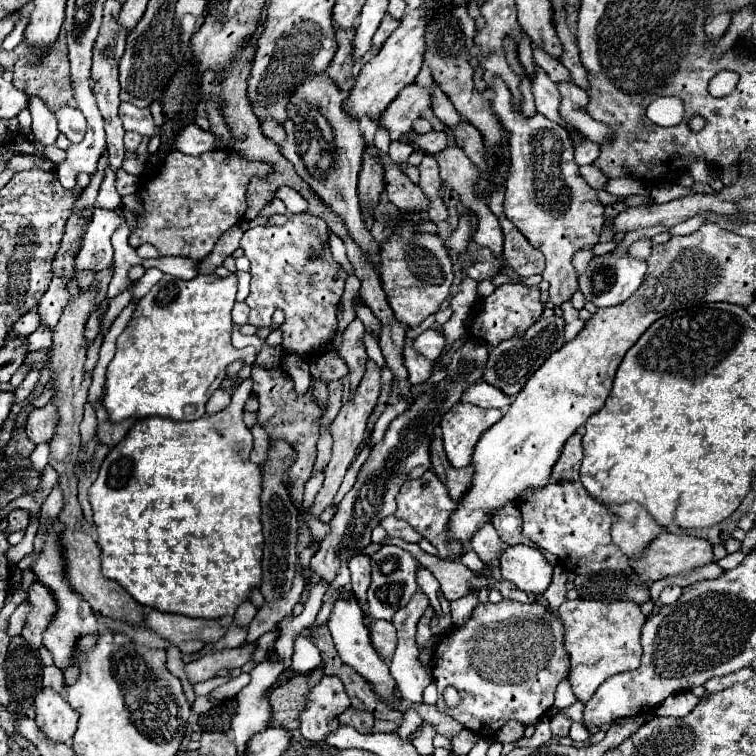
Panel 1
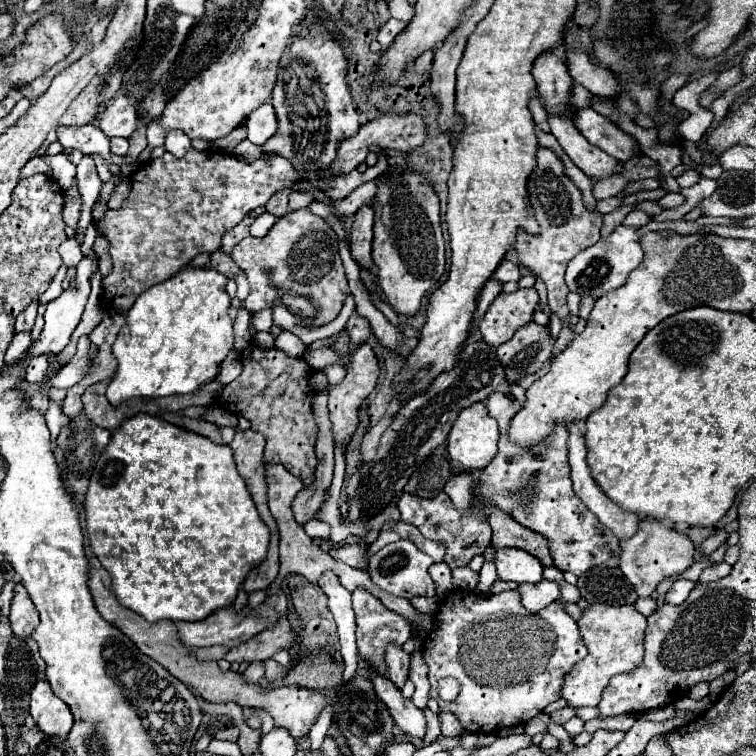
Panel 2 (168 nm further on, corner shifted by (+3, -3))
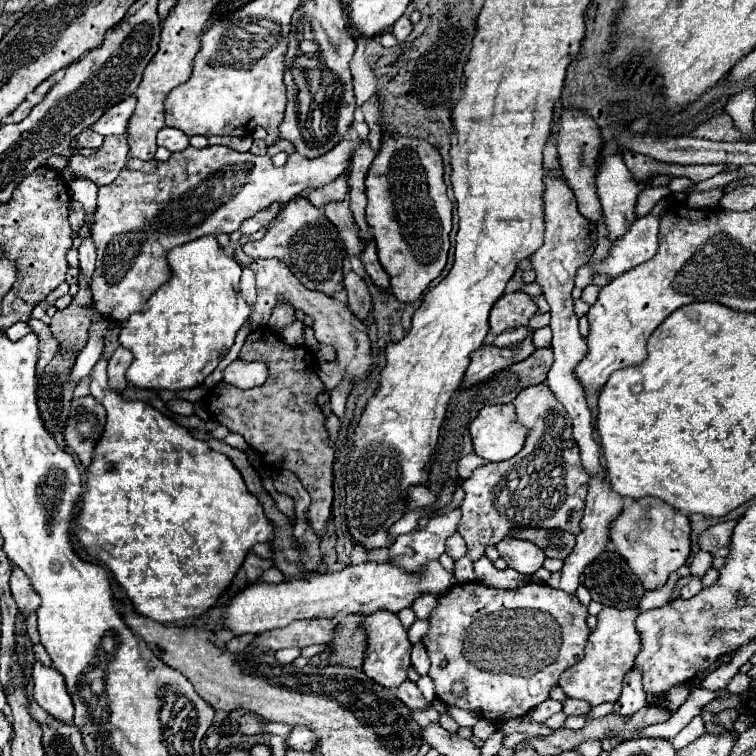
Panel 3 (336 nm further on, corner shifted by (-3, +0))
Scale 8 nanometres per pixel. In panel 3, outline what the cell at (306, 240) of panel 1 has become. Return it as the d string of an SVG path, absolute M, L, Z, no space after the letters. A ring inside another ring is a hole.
M298 196L296 200L290 200L288 206L284 206L278 214L278 218L268 226L268 232L258 242L246 242L240 246L246 256L256 260L258 256L278 258L286 260L288 268L298 274L298 280L310 288L324 292L326 296L332 296L342 288L342 262L344 262L344 244L338 238L336 226L326 218L326 214L312 206L306 198Z

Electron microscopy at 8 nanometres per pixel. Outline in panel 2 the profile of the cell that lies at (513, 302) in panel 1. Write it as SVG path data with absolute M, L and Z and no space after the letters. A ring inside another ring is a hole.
M518 289L514 293L500 293L488 307L478 329L482 339L498 347L514 335L514 331L532 321L532 313L538 303L536 289Z

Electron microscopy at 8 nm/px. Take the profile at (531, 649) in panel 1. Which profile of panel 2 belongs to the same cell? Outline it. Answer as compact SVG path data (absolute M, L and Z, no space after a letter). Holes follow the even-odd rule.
M454 589L454 591L450 591L450 593L442 599L440 609L438 609L438 613L436 613L436 619L438 619L438 627L432 629L432 633L426 637L426 641L424 641L424 645L422 645L424 661L426 661L428 667L430 667L430 673L428 673L430 685L432 685L430 695L440 703L440 709L442 709L442 711L454 713L454 715L458 717L460 725L462 725L466 731L470 731L470 733L494 733L494 731L504 729L504 727L522 725L522 723L530 721L532 717L536 717L538 713L542 713L542 711L546 709L546 705L550 705L552 701L556 701L556 699L560 697L560 689L562 689L564 677L566 677L566 673L572 669L572 665L574 665L576 661L584 659L586 653L588 653L588 651L586 651L586 645L584 645L584 641L582 641L582 637L580 637L580 631L578 631L576 621L566 613L566 609L564 609L562 603L554 601L554 603L550 603L548 607L540 609L538 613L530 613L530 611L522 605L518 591L502 591L502 593L498 593L498 595L478 595L478 593L474 593L474 591ZM442 677L456 677L456 679L460 681L460 685L462 685L460 695L458 695L458 699L456 699L454 703L446 703L446 701L442 701L442 699L438 697L438 681L440 681Z

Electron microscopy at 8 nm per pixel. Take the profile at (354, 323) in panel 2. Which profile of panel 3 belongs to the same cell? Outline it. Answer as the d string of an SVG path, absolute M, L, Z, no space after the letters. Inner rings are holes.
M348 272L344 276L344 288L348 292L348 306L352 314L358 320L366 320L368 314L372 312L372 298L366 288L366 282L360 276L356 276L354 272Z

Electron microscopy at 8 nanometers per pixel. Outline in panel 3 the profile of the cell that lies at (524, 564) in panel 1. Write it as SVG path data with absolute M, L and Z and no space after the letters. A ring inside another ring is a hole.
M504 538L496 544L496 550L500 554L500 558L506 560L506 564L510 568L514 568L520 574L532 576L546 560L544 552L532 544L532 542L524 542L518 538Z

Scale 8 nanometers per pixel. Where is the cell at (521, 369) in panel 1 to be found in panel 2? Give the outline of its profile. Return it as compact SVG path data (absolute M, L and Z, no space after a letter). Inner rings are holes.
M528 323L516 329L512 339L496 349L500 363L506 367L506 379L510 383L530 379L550 359L552 345L554 339L548 327Z

